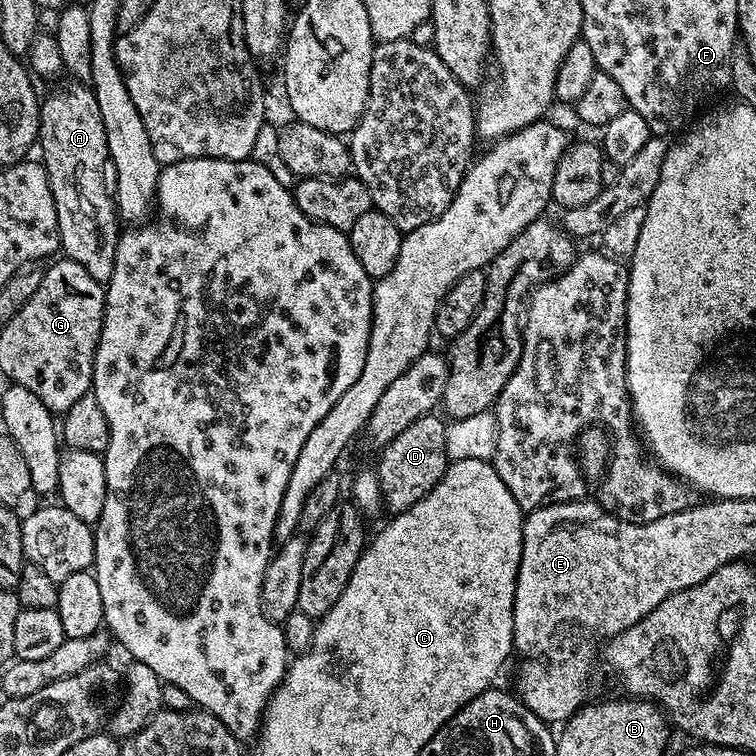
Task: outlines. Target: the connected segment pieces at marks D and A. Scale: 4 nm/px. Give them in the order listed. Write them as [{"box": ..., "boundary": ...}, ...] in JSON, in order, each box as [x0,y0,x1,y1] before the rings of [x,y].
[{"box":[374,414,450,514],"boundary":[[[433,414],[418,418],[418,422],[410,422],[410,426],[406,426],[406,430],[402,430],[402,434],[398,434],[398,438],[394,438],[390,443],[383,445],[381,452],[384,453],[381,454],[380,461],[375,461],[374,467],[382,490],[383,507],[387,511],[389,508],[389,513],[395,514],[410,510],[410,506],[414,506],[414,502],[427,496],[429,490],[437,484],[442,478],[442,474],[448,469],[450,461],[446,450],[446,424],[445,421],[440,421],[438,417],[439,415]]]},{"box":[38,78,122,285],"boundary":[[[71,78],[65,79],[65,84],[60,84],[57,88],[52,88],[48,92],[48,97],[45,95],[40,102],[40,133],[38,139],[38,153],[39,159],[44,165],[46,174],[50,178],[50,194],[54,194],[54,206],[58,210],[58,234],[60,235],[60,252],[63,253],[67,259],[78,262],[78,266],[82,266],[82,270],[86,270],[86,274],[90,274],[90,278],[94,278],[94,282],[108,285],[110,278],[114,274],[114,254],[116,247],[120,241],[120,234],[122,231],[121,225],[118,223],[118,213],[116,210],[116,201],[113,193],[104,185],[104,168],[106,172],[106,165],[109,163],[109,156],[107,150],[106,131],[103,130],[101,111],[98,110],[98,101],[91,87],[87,83],[77,82]]]}]

